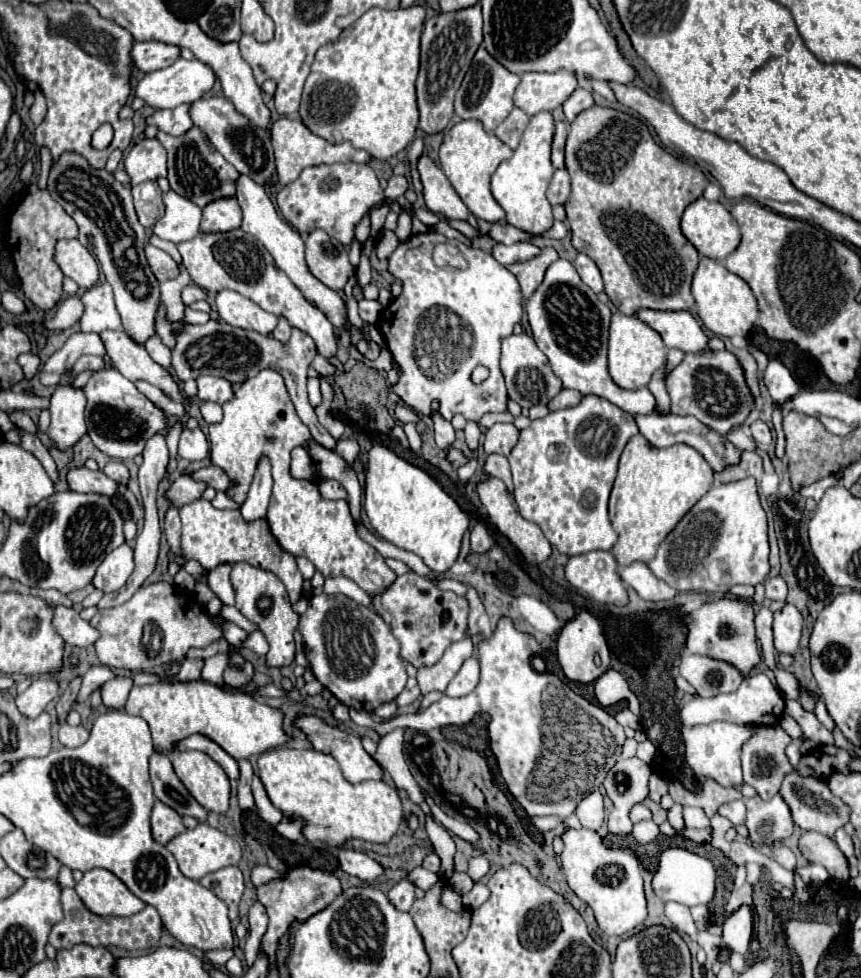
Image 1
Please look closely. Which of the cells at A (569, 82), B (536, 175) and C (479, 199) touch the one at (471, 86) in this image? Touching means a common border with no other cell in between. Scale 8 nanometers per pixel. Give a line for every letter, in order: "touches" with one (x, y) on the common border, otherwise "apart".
A: touches (515, 91)
B: apart
C: touches (477, 120)

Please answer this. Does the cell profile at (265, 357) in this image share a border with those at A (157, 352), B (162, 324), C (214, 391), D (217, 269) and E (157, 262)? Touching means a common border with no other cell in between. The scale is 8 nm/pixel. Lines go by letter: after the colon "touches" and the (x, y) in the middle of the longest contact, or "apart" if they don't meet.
A: touches (170, 357)
B: touches (170, 322)
C: touches (214, 376)
D: touches (308, 334)
E: touches (175, 277)

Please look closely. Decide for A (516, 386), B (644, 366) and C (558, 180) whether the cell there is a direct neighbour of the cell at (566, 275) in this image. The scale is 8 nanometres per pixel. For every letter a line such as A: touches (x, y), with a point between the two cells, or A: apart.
A: touches (547, 360)
B: touches (607, 365)
C: apart

